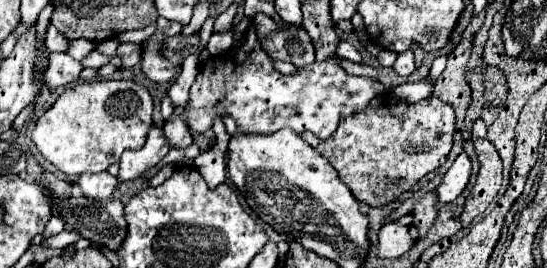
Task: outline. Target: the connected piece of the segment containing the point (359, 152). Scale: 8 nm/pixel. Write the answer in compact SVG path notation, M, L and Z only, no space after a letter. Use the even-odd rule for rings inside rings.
M383 92L369 102L367 110L341 118L329 138L319 140L311 132L303 132L301 138L339 172L359 202L381 208L397 200L425 174L439 168L453 146L453 132L455 114L449 104L433 96L407 104L391 92Z

